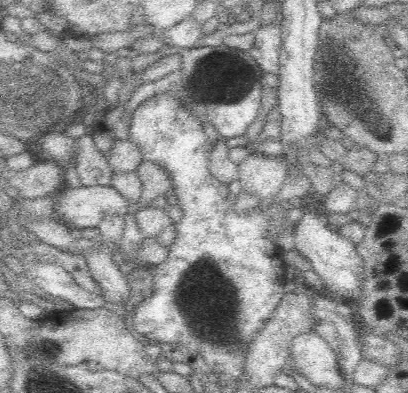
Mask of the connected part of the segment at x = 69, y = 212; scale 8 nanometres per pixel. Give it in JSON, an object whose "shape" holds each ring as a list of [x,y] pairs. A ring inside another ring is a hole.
{"shape":[[[111,185],[62,190],[58,201],[60,221],[81,231],[94,229],[104,216],[134,214],[138,204],[122,197]]]}

